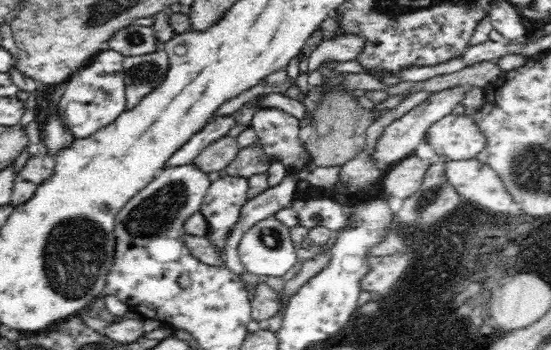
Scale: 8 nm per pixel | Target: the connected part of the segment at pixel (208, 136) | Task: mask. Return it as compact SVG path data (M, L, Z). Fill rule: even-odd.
M222 115L210 120L200 133L196 133L180 152L177 152L170 160L168 166L179 166L180 164L190 164L198 157L202 149L206 149L213 141L224 137L232 127L236 127L236 117L234 115Z

